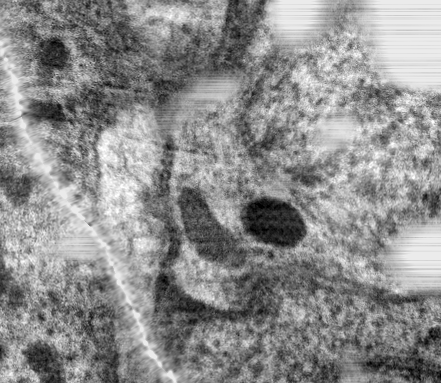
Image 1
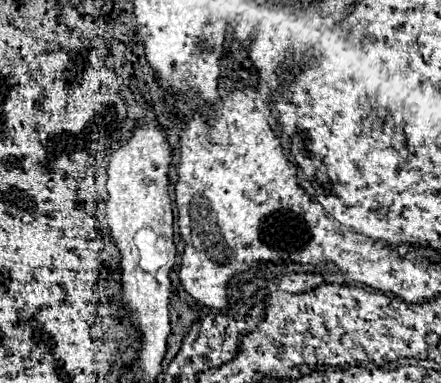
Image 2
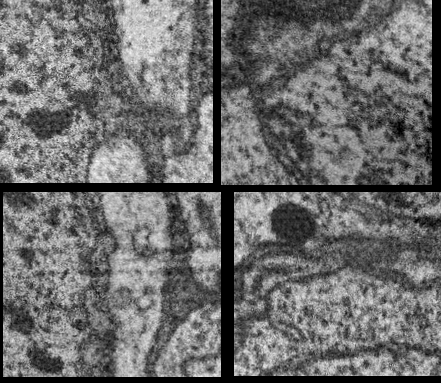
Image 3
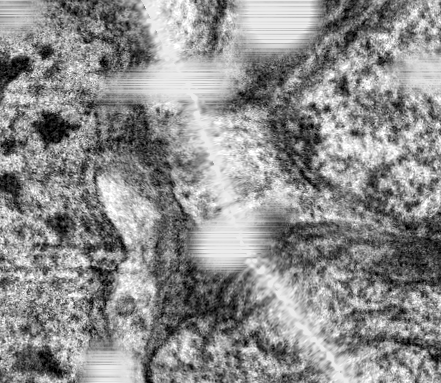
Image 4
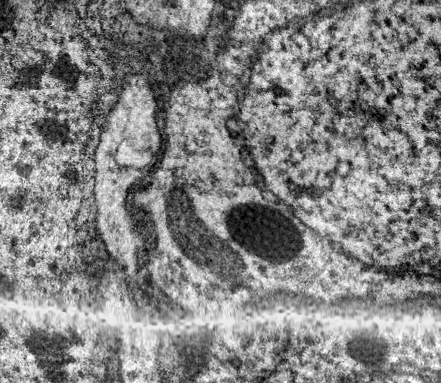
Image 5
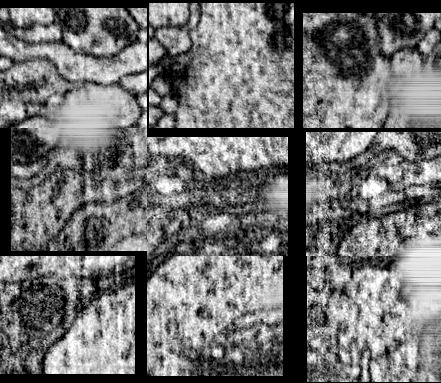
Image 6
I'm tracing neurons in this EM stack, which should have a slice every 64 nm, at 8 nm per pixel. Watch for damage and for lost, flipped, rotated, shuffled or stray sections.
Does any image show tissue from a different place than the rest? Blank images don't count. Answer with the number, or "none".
6

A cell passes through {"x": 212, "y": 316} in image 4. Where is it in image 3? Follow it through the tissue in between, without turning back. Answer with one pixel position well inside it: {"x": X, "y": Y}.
{"x": 201, "y": 334}

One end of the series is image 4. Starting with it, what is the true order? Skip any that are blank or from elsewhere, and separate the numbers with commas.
4, 3, 2, 1, 5

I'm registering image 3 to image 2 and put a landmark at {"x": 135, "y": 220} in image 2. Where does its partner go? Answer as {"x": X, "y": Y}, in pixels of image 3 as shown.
{"x": 135, "y": 212}

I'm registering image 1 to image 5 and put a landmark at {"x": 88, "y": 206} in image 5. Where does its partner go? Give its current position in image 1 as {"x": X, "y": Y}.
{"x": 93, "y": 195}

